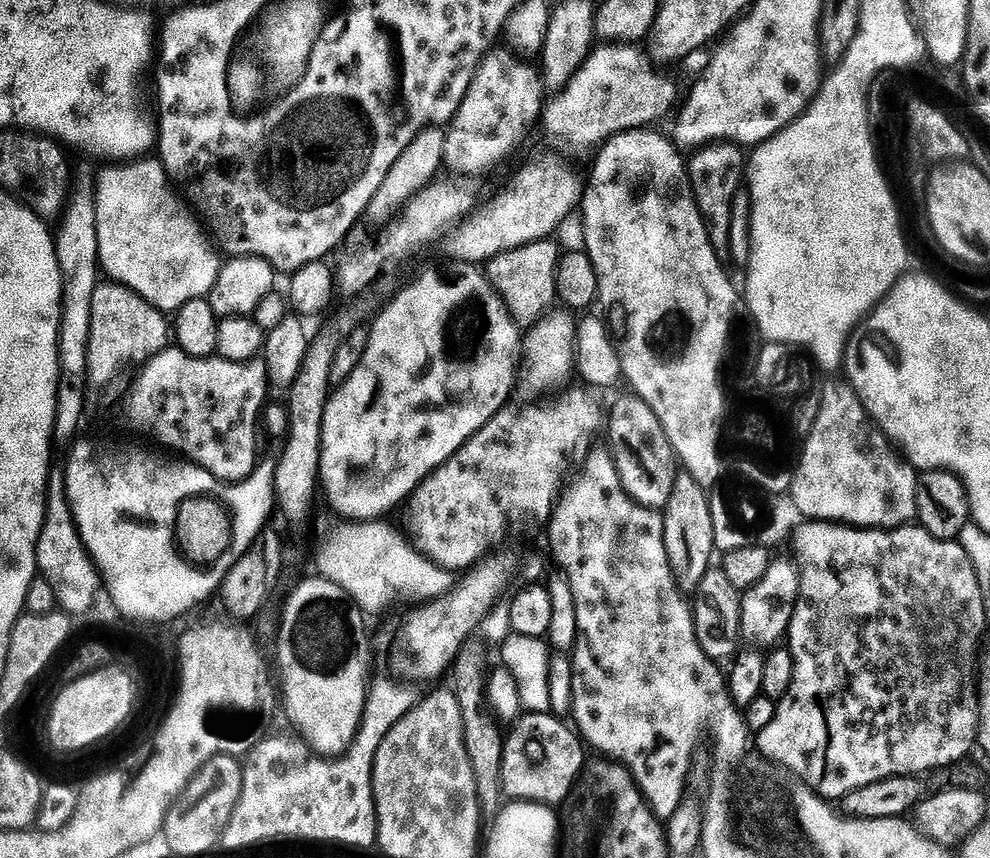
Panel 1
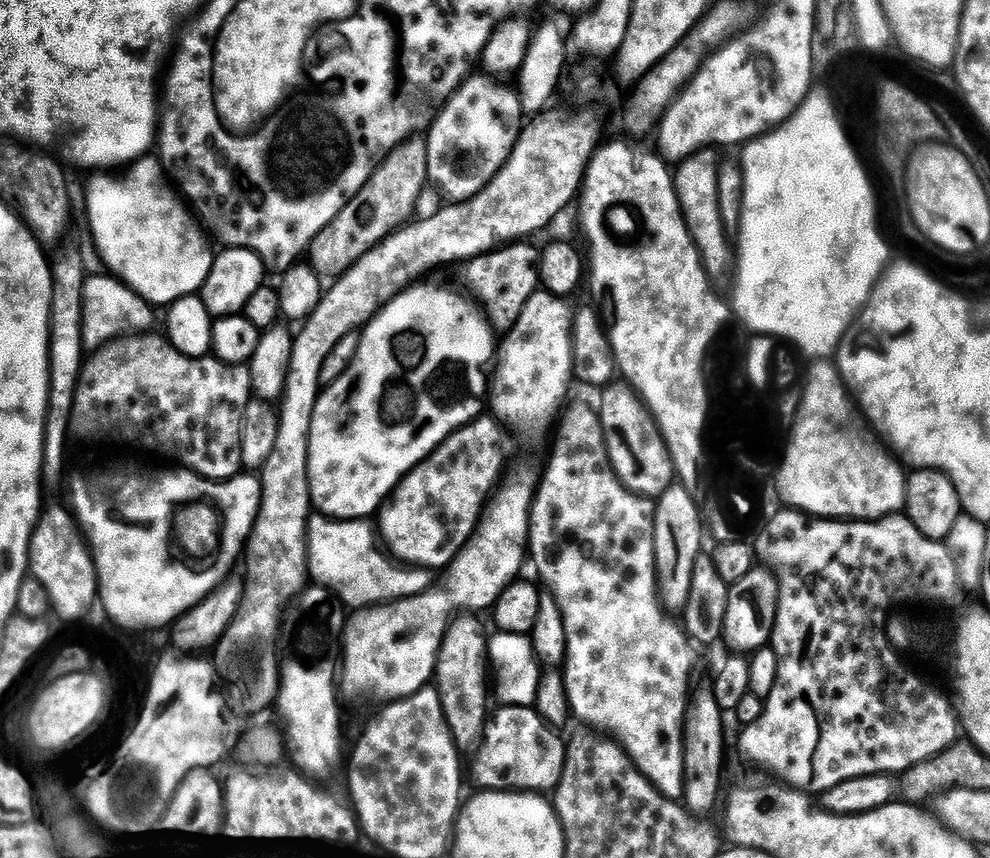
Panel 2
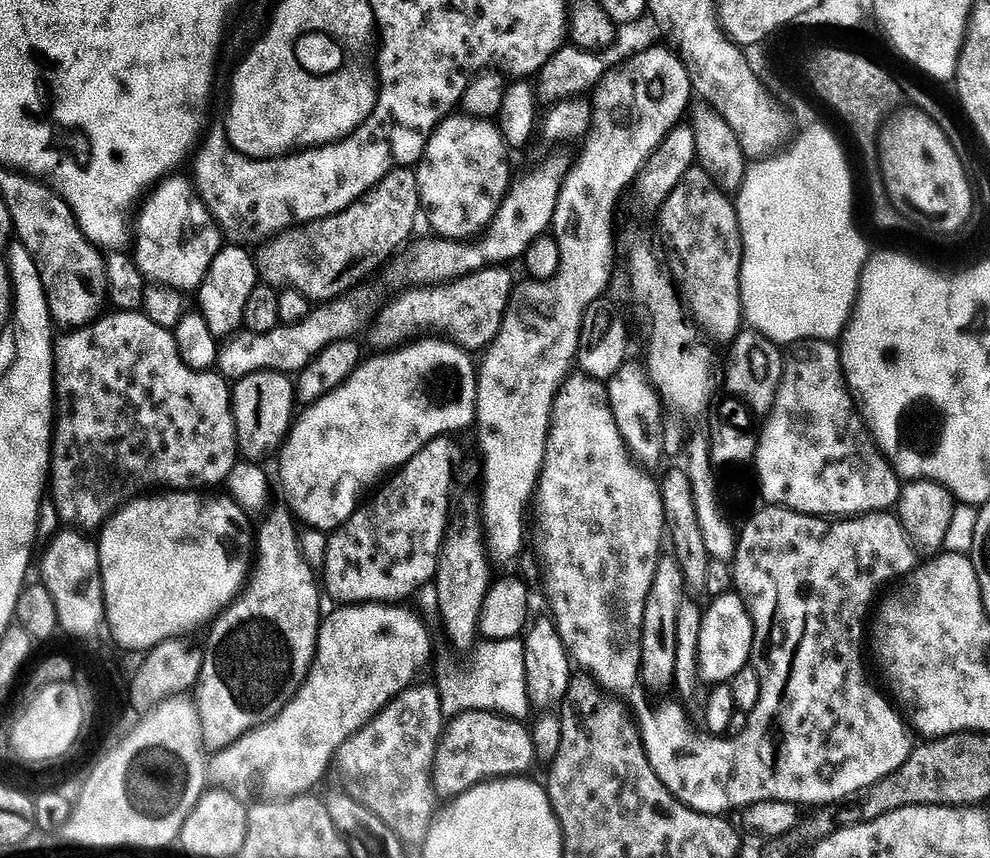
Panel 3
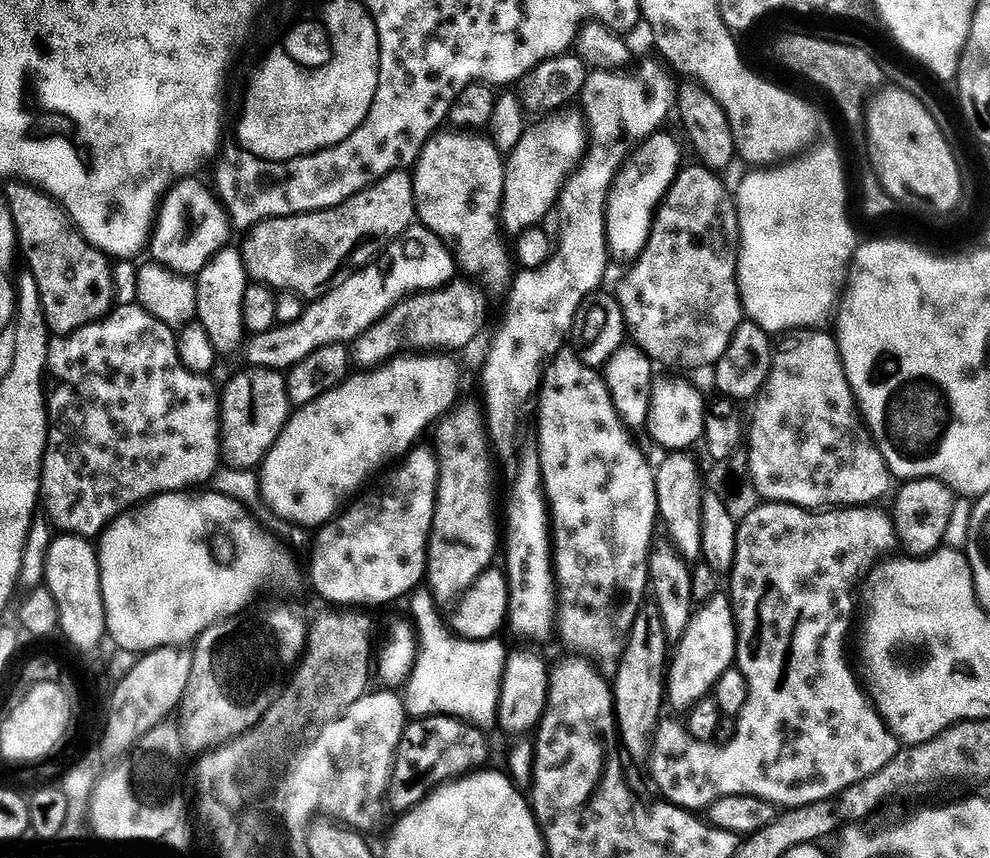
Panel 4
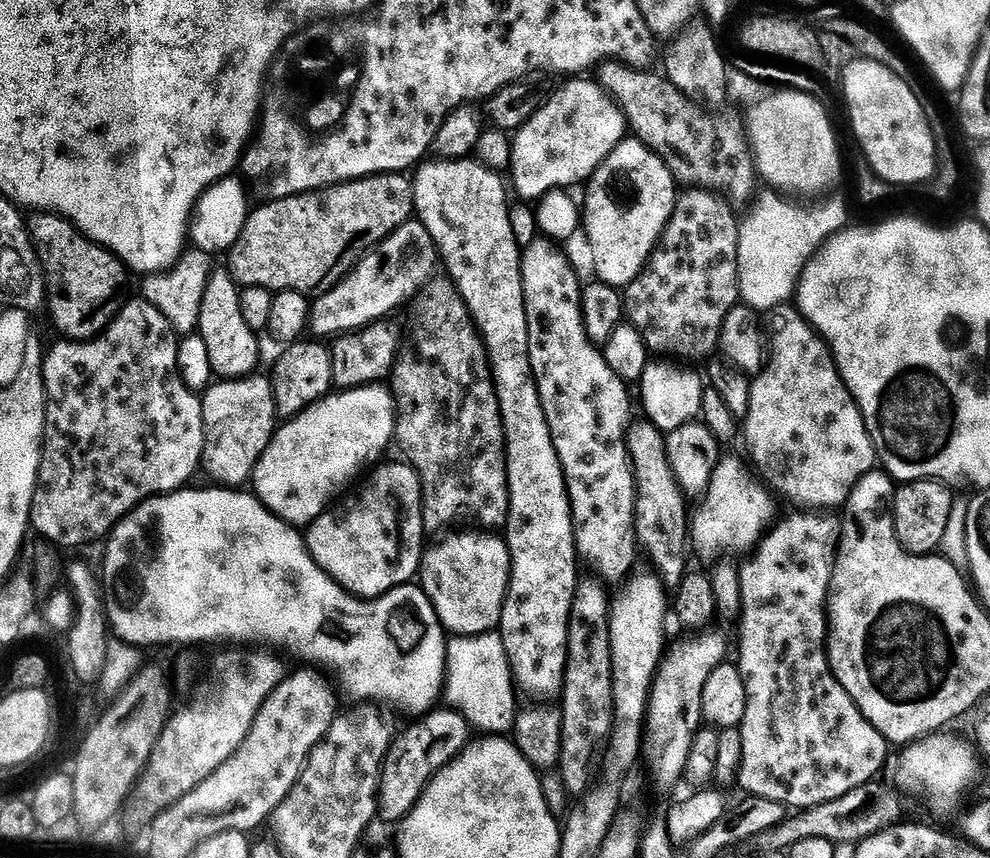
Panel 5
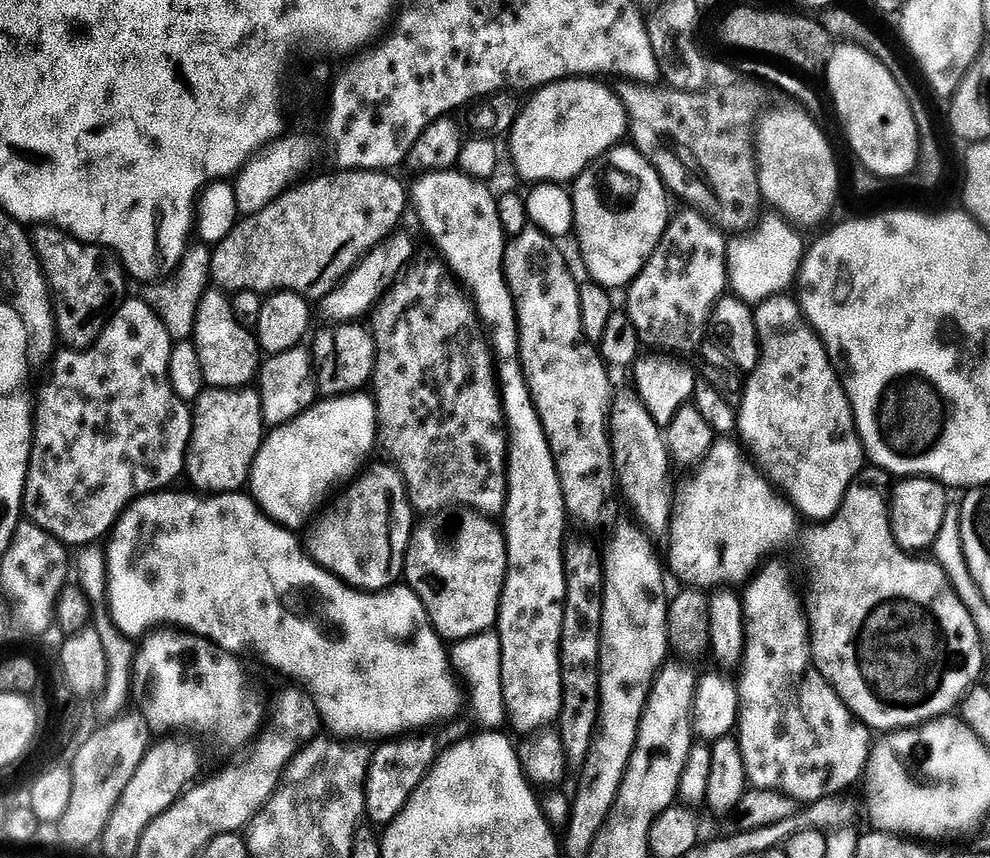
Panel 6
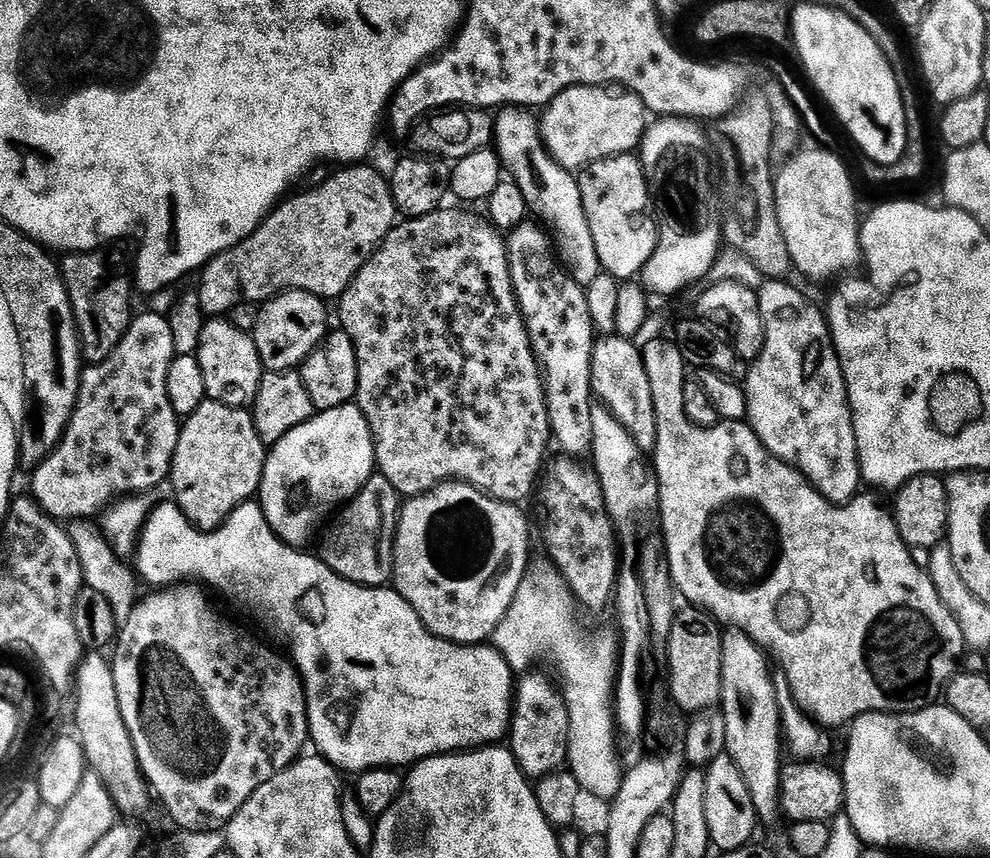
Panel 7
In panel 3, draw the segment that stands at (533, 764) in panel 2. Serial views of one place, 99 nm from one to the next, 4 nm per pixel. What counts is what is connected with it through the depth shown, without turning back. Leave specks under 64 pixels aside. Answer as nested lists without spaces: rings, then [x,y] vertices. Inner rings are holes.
[[[465,710],[455,717],[456,728],[447,725],[452,729],[444,729],[444,739],[440,741],[440,750],[436,754],[436,767],[434,779],[437,783],[438,796],[441,801],[451,802],[456,797],[468,791],[476,784],[483,784],[493,778],[520,778],[532,768],[532,763],[537,763],[535,742],[533,733],[527,723],[519,719],[509,719],[505,715],[495,712],[483,712],[477,710]]]

